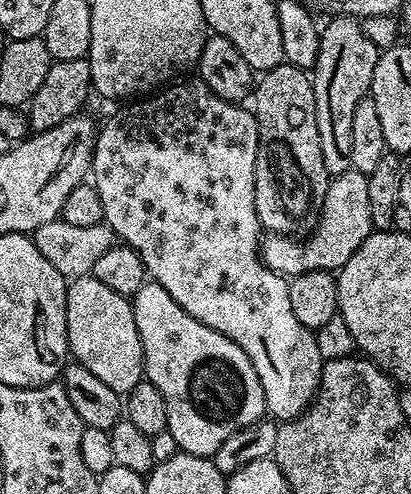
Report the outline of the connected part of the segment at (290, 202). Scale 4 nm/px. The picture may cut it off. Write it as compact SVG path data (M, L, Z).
M286 64L266 71L253 87L253 113L259 129L255 165L255 207L259 225L273 234L306 236L319 222L329 175L321 160L315 93L308 71Z

